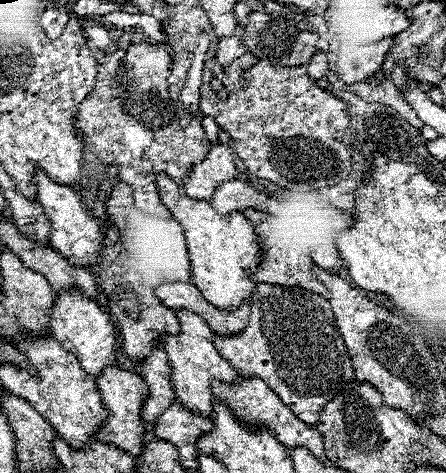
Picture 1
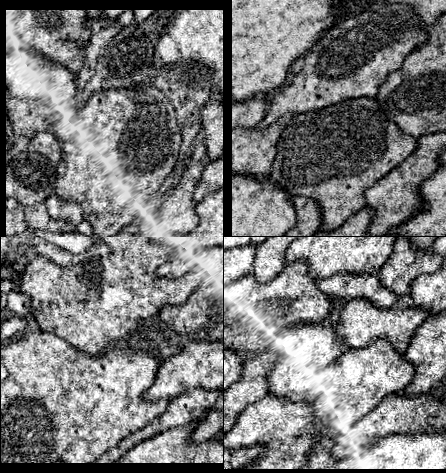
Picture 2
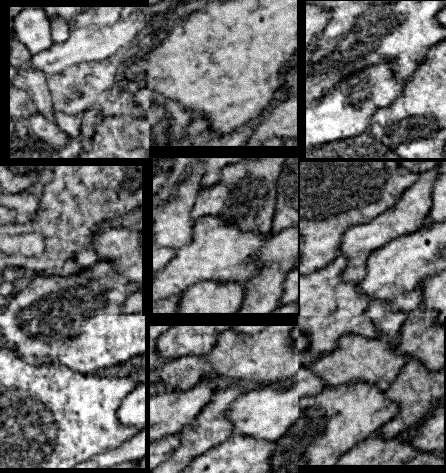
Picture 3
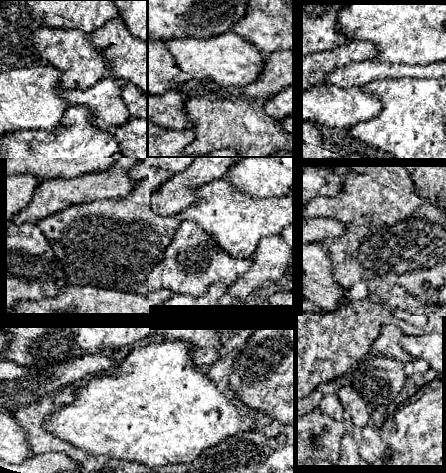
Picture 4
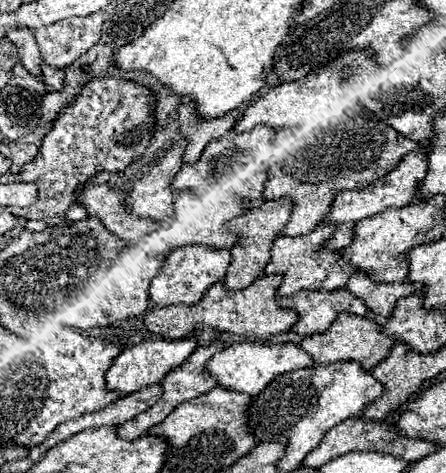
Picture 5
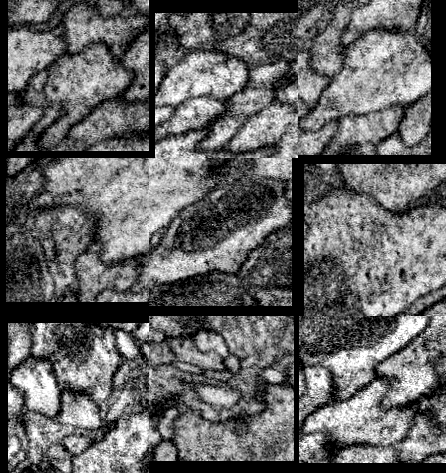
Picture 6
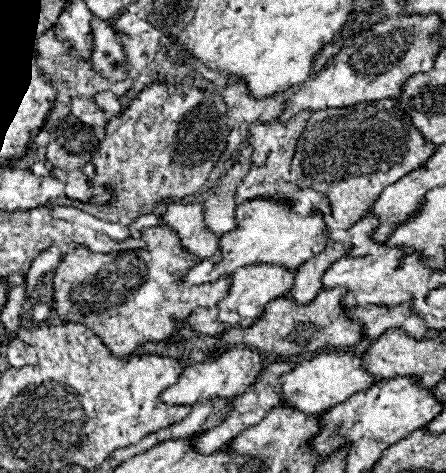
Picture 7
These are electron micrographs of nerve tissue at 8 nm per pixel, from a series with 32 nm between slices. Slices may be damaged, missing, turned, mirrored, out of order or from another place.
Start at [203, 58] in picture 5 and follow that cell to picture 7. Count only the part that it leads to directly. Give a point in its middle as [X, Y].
[265, 24]

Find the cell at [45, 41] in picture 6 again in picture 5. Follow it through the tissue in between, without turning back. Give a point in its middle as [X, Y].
[247, 367]

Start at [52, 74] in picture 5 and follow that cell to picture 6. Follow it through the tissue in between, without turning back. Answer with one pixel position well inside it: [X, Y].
[76, 445]

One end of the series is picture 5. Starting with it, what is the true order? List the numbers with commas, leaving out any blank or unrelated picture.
5, 3, 4, 7, 1, 2, 6

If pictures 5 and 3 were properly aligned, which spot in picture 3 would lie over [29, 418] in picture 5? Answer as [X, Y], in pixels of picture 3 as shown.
[40, 463]

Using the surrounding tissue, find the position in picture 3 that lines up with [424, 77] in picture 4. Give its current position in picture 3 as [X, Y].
[91, 458]

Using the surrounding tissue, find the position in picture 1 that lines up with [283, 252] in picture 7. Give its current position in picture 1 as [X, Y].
[201, 263]

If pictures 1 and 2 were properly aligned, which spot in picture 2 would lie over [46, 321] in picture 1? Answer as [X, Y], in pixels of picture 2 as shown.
[289, 409]

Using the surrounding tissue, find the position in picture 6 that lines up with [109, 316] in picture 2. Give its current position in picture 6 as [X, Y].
[413, 175]

